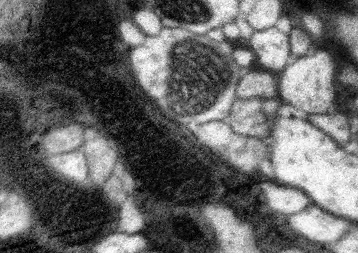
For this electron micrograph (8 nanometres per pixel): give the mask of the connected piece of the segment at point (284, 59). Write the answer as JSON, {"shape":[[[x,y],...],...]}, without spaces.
{"shape":[[[276,27],[254,31],[248,39],[248,47],[256,57],[260,69],[270,73],[282,73],[290,63],[290,49],[288,49],[288,35],[280,33]]]}

